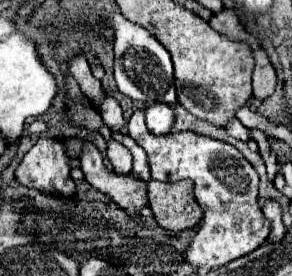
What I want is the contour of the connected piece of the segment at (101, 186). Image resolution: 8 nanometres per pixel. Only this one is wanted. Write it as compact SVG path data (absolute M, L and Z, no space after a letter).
M84 142L84 154L80 162L86 182L100 190L102 194L106 194L108 198L112 198L122 210L128 212L130 218L138 218L140 210L148 206L146 182L132 176L118 176L110 172L104 166L102 156L92 142Z

